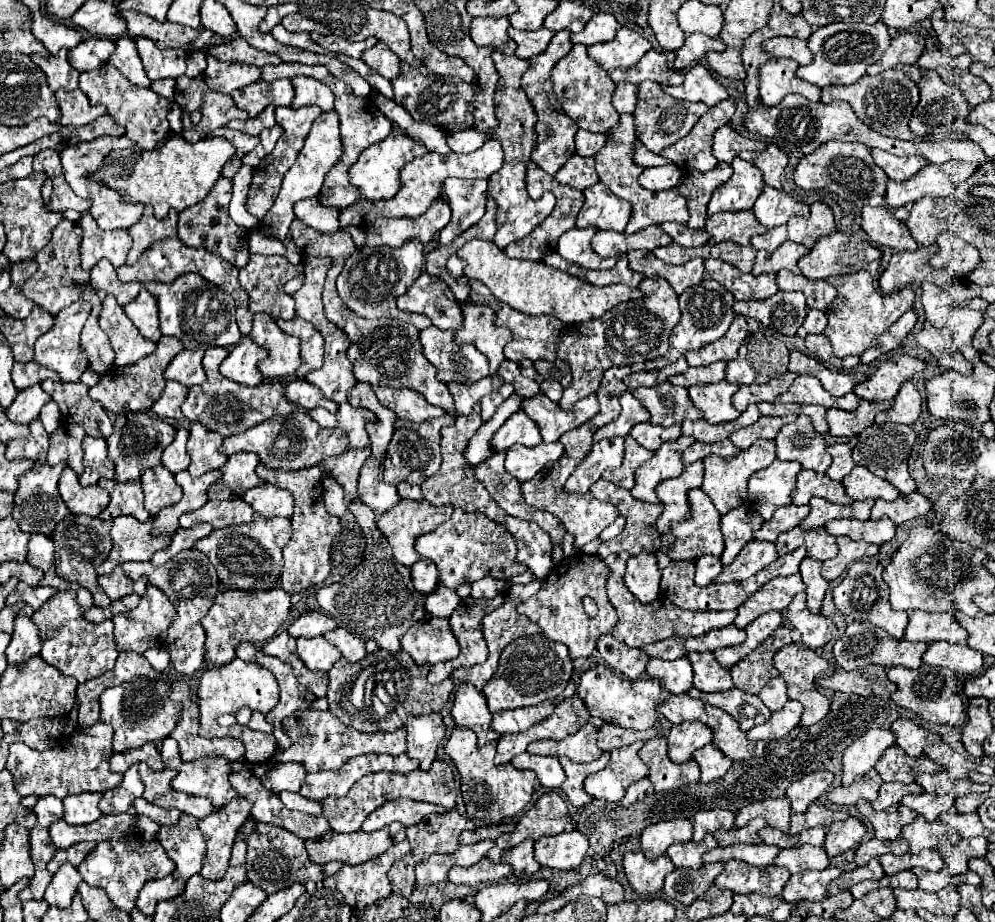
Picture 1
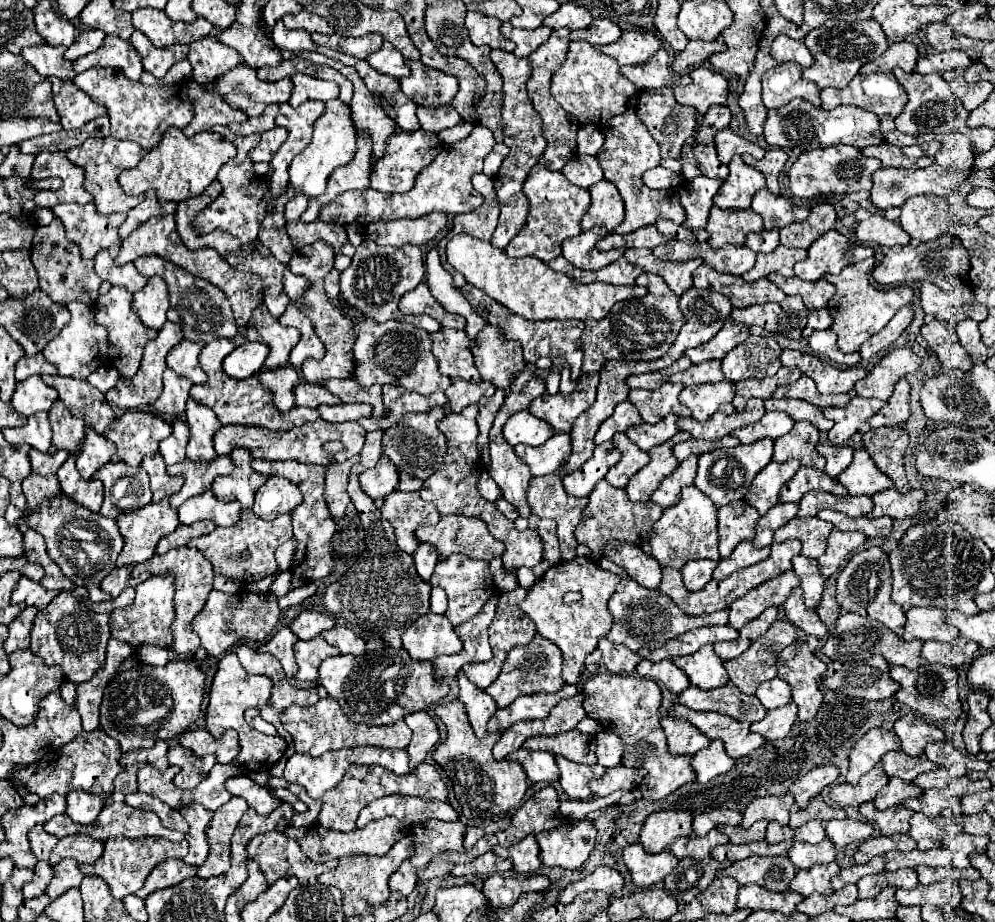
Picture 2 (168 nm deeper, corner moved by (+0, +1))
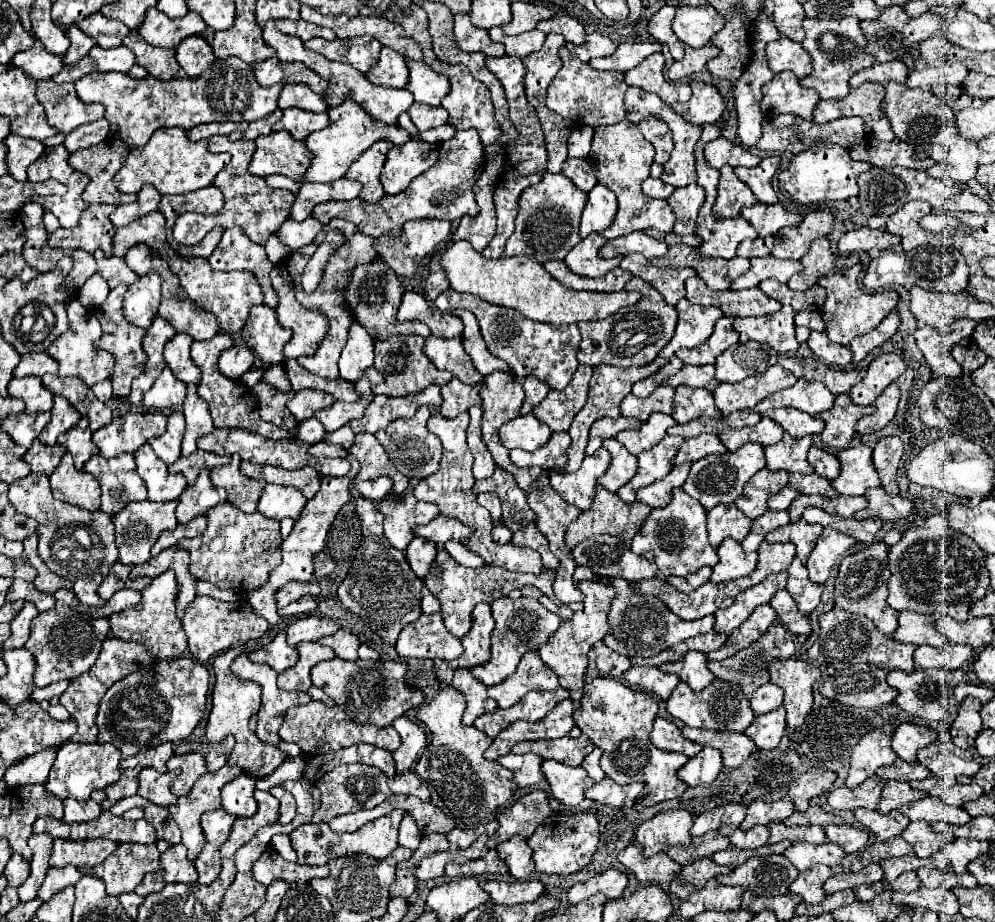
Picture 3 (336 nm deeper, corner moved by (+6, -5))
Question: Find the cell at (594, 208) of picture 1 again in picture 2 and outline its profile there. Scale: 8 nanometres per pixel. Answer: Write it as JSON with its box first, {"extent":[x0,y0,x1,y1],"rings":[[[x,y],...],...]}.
{"extent":[581,180,623,230],"rings":[[[607,180],[597,182],[589,188],[591,192],[591,208],[583,216],[581,230],[591,230],[593,226],[605,226],[607,230],[615,230],[623,222],[623,200],[613,184]]]}

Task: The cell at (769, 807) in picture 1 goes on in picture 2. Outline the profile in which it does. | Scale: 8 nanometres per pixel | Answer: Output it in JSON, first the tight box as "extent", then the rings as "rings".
{"extent":[743,796,795,828],"rings":[[[765,796],[765,798],[755,798],[745,814],[743,814],[743,828],[749,828],[751,824],[755,824],[757,820],[765,818],[765,820],[775,820],[779,824],[787,824],[789,822],[789,810],[795,804],[793,798],[789,796]]]}

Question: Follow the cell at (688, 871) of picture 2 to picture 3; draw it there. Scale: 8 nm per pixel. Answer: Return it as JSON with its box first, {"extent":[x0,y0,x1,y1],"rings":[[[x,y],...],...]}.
{"extent":[669,858,731,900],"rings":[[[711,858],[695,860],[691,864],[685,864],[681,868],[679,876],[675,876],[675,880],[671,880],[669,894],[675,894],[679,900],[687,900],[689,894],[697,892],[699,888],[703,888],[707,884],[707,880],[711,880],[719,874],[731,874],[731,868],[719,866]]]}

